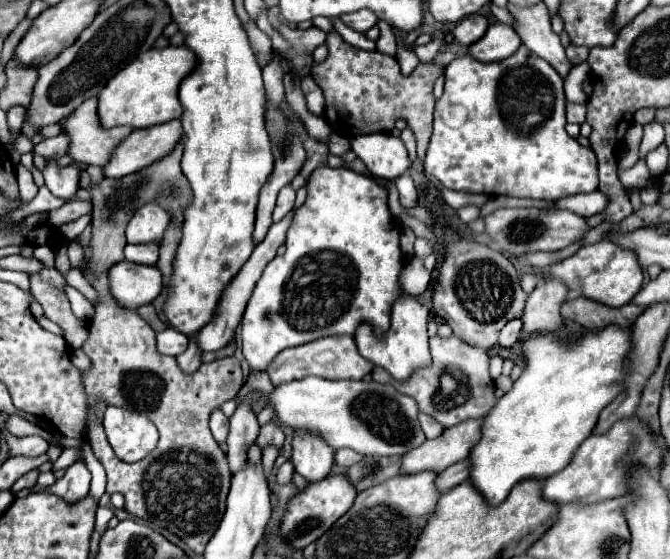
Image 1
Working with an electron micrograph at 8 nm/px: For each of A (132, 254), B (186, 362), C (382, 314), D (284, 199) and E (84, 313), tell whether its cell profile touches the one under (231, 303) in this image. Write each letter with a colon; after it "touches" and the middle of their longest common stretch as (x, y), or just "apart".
A: apart
B: touches (197, 343)
C: touches (254, 288)
D: touches (283, 216)
E: apart

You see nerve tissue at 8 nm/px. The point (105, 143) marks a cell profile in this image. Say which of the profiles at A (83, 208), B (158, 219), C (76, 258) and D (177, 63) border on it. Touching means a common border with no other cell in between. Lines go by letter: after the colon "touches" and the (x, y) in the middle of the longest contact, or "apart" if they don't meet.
A: apart
B: apart
C: apart
D: touches (103, 126)

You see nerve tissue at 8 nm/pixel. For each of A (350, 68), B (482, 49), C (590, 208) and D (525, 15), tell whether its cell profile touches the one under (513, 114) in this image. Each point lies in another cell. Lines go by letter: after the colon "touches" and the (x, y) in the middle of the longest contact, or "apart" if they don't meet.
A: touches (431, 130)
B: touches (492, 61)
C: touches (575, 194)
D: touches (544, 60)

